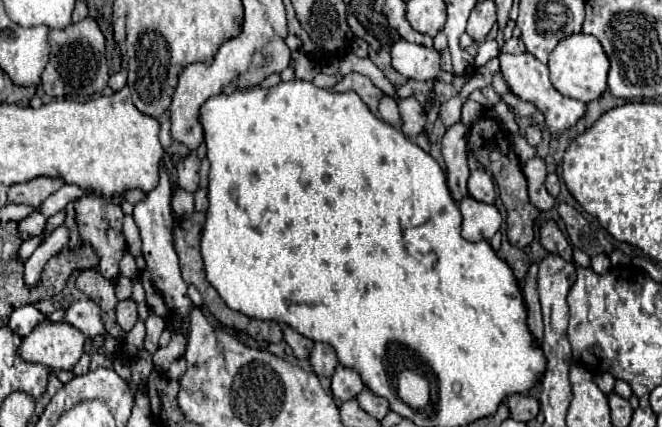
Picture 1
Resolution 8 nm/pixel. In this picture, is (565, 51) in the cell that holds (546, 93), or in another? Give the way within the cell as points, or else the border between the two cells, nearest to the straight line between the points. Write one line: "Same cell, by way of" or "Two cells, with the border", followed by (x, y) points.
Two cells, with the border (547, 64), (553, 87), (561, 95), (566, 95), (571, 97), (571, 99), (578, 99), (587, 104)

